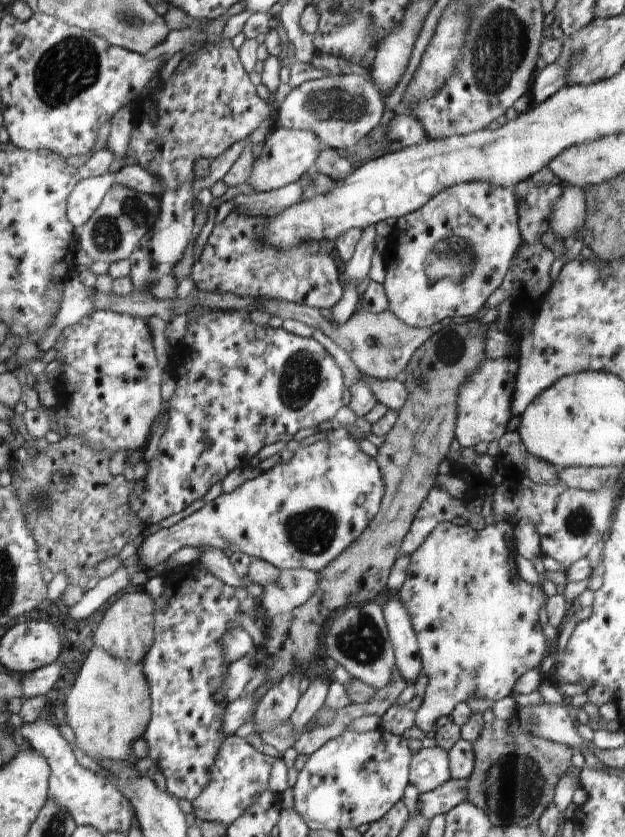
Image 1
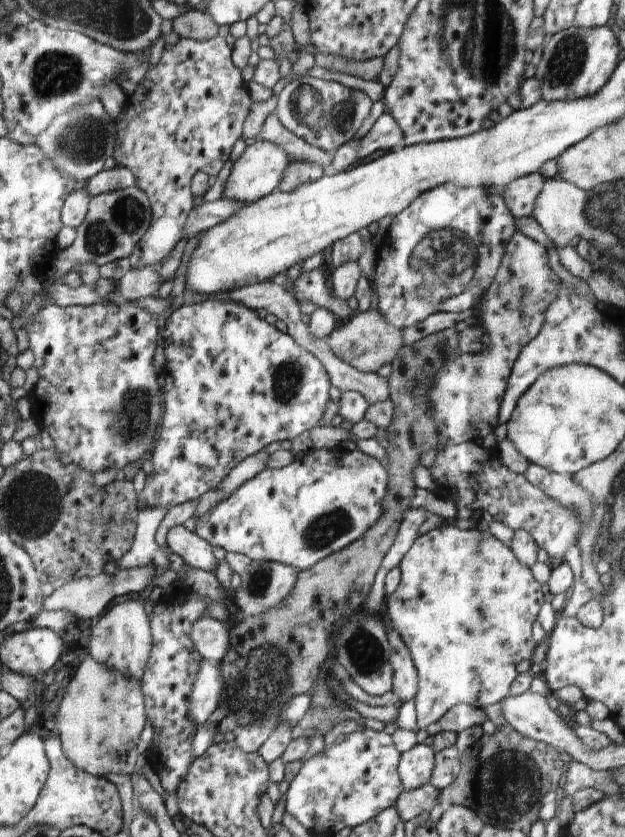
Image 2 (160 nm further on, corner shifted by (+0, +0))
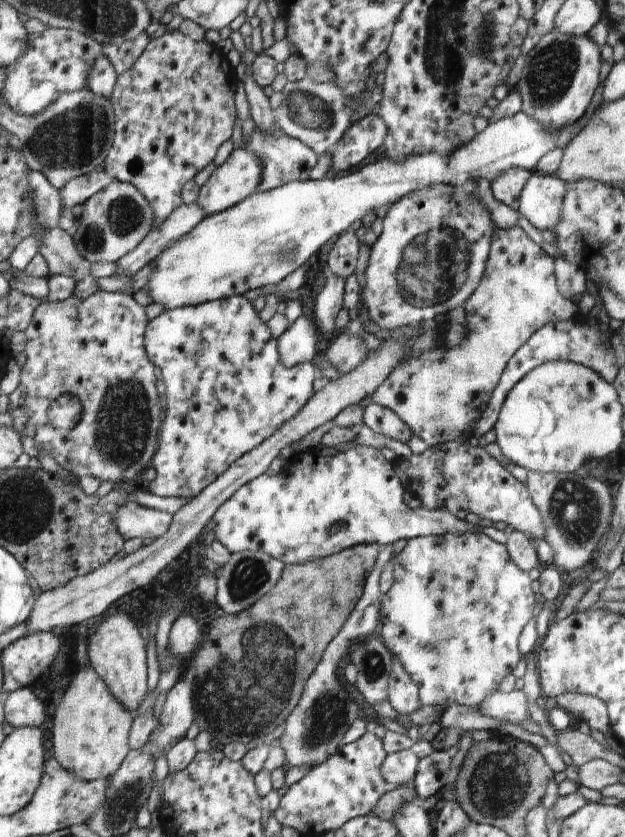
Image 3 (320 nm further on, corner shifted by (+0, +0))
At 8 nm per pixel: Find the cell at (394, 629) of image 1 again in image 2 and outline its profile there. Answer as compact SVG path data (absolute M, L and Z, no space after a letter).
M388 628L387 639L389 645L391 646L391 655L390 655L390 664L393 670L392 677L392 688L391 691L400 698L398 705L400 703L408 702L413 700L417 693L417 672L416 667L414 666L412 657L410 656L410 651L405 645L405 642L401 639L401 636L397 633L396 630Z

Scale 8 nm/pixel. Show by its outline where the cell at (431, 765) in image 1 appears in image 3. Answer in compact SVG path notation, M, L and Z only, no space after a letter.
M403 749L397 753L388 753L380 765L382 778L390 784L406 784L412 782L417 771L419 758L411 749Z

